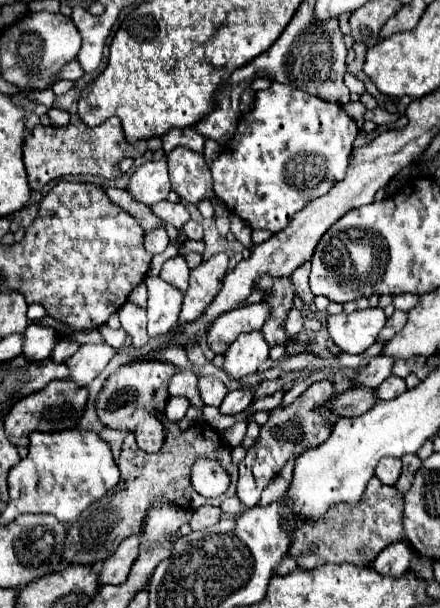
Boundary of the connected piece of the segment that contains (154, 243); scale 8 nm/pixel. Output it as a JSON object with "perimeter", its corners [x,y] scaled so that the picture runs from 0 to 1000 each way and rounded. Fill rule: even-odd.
{"perimeter":[[[359,375],[359,378],[345,378],[332,391],[327,391],[327,408],[341,414],[341,418],[368,418],[382,405],[382,385],[373,375]]]}

